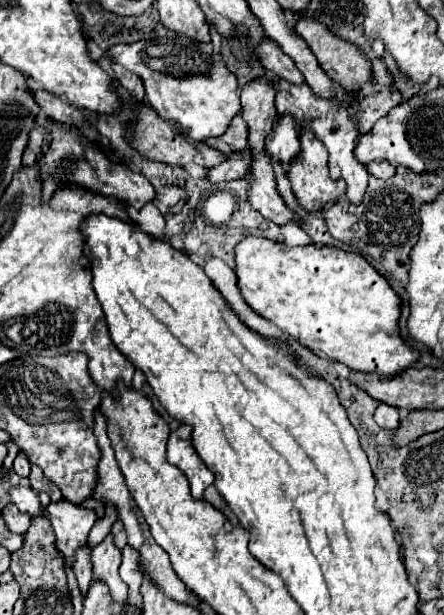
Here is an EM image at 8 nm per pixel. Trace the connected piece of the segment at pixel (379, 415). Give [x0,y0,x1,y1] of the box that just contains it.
[374,404,398,430]

